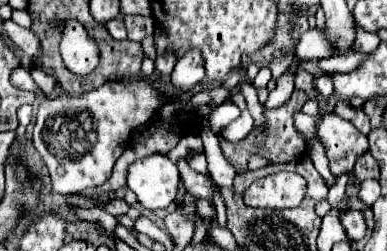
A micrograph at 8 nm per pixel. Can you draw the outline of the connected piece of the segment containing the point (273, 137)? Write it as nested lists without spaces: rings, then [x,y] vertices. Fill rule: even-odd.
[[[295,90],[291,94],[291,98],[277,110],[265,110],[265,116],[267,116],[267,132],[251,132],[245,140],[241,142],[227,142],[223,138],[219,138],[219,144],[221,144],[221,150],[225,154],[225,158],[235,166],[235,170],[241,174],[241,172],[247,172],[247,160],[251,154],[261,154],[265,156],[269,162],[277,164],[277,162],[289,162],[289,160],[299,160],[301,156],[305,156],[305,140],[301,134],[297,134],[295,126],[293,126],[293,114],[301,110],[301,106],[307,102],[307,94],[303,90]]]

